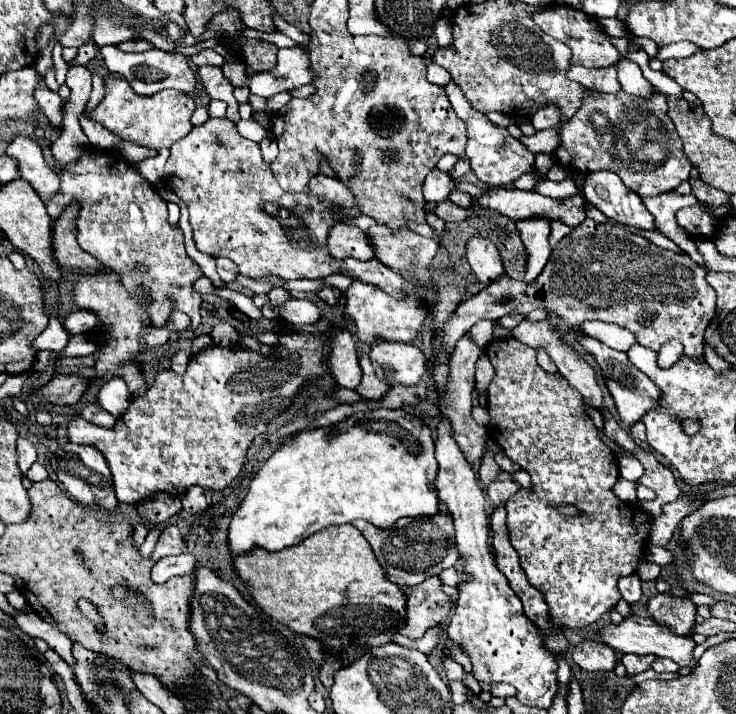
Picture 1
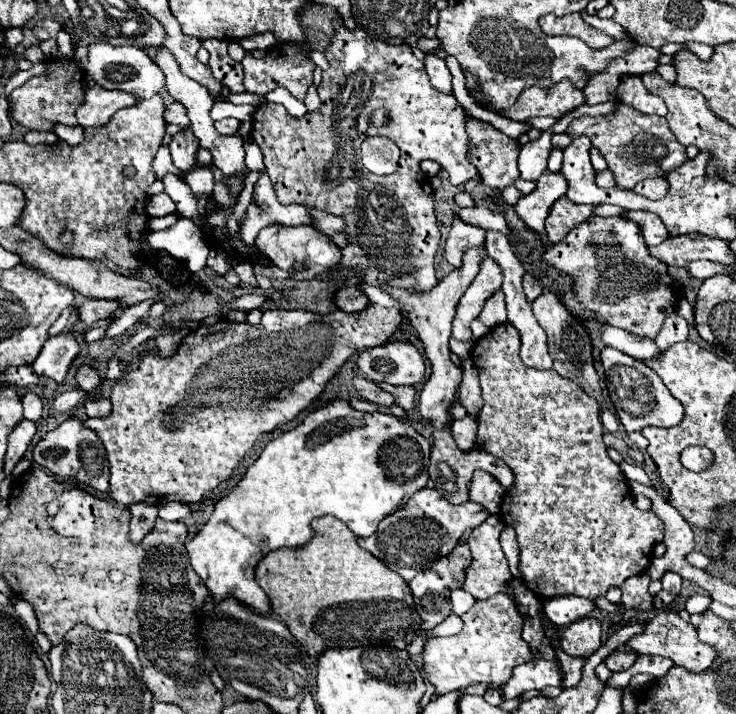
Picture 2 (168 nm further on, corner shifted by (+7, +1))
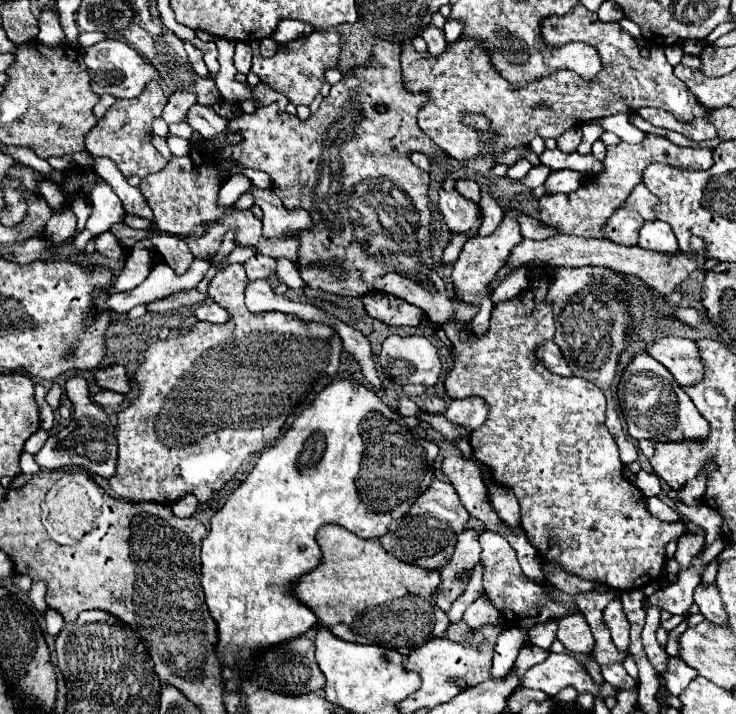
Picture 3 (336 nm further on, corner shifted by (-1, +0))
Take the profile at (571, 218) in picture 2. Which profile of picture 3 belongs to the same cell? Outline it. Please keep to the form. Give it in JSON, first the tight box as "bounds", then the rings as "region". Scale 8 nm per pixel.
{"bounds":[538,134,714,238],"region":[[[648,134],[648,138],[638,146],[620,142],[618,146],[608,146],[604,158],[604,170],[594,174],[594,180],[586,178],[584,184],[581,184],[577,190],[567,194],[544,194],[538,202],[540,220],[548,226],[554,226],[562,234],[574,234],[582,238],[604,238],[602,234],[604,222],[608,222],[608,218],[628,200],[634,186],[642,182],[644,168],[650,166],[652,162],[662,162],[682,170],[708,170],[714,164],[712,150],[682,148],[658,134]]]}

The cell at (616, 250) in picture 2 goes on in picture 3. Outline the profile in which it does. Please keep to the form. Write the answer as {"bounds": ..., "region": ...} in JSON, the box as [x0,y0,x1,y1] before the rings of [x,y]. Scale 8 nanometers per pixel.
{"bounds":[604,208,644,246],"region":[[[620,208],[608,220],[608,224],[604,228],[604,236],[612,242],[634,246],[638,240],[638,230],[642,228],[642,224],[644,224],[644,220],[640,218],[640,214],[636,210]]]}

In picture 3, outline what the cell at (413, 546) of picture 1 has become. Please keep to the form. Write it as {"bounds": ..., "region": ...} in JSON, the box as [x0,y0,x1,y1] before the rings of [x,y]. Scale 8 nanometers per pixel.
{"bounds":[380,478,470,570],"region":[[[434,478],[428,490],[422,496],[418,496],[418,500],[412,504],[408,514],[390,524],[388,534],[382,536],[380,542],[392,556],[400,560],[408,564],[424,566],[428,570],[436,570],[446,566],[448,560],[452,558],[456,536],[460,534],[460,530],[466,528],[468,520],[470,520],[470,514],[462,506],[452,484],[446,480]]]}

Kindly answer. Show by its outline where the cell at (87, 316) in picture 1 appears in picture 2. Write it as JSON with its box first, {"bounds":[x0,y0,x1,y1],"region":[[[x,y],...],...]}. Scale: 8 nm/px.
{"bounds":[78,299,118,327],"region":[[[88,299],[78,307],[78,317],[86,327],[92,327],[94,321],[110,317],[116,311],[118,303],[116,301],[106,301],[106,299]]]}

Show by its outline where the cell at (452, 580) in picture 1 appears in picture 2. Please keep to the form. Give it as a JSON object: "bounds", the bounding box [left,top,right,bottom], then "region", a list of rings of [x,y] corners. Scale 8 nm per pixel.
{"bounds":[462,515,512,599],"region":[[[490,515],[482,525],[478,525],[470,537],[468,537],[468,545],[470,545],[470,551],[472,556],[472,563],[470,567],[466,569],[466,577],[464,577],[464,585],[462,589],[468,591],[470,595],[474,595],[476,599],[488,599],[496,593],[508,593],[506,589],[506,581],[512,577],[512,573],[508,571],[508,561],[500,549],[500,543],[498,543],[498,537],[500,537],[500,531],[504,529],[504,523],[500,521],[498,515]]]}

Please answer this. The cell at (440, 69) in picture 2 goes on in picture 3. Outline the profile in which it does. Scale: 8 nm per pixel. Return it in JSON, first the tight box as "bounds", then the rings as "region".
{"bounds":[422,24,446,54],"region":[[[428,24],[428,28],[424,28],[422,38],[428,44],[428,52],[430,54],[442,54],[446,48],[446,38],[444,38],[444,30],[436,28],[434,24]]]}

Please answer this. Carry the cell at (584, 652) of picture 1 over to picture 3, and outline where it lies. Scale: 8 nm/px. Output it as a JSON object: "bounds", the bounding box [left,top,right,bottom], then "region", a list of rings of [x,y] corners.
{"bounds":[556,614,594,654],"region":[[[570,614],[558,620],[556,638],[564,644],[568,652],[590,654],[594,648],[594,638],[590,626],[582,614]]]}

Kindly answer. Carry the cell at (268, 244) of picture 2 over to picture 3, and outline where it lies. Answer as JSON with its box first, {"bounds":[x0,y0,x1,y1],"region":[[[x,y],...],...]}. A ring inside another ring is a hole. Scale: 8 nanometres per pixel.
{"bounds":[140,156,298,264],"region":[[[190,156],[176,158],[166,164],[166,168],[158,174],[150,174],[148,178],[140,180],[140,192],[144,194],[148,206],[154,212],[156,224],[160,224],[160,230],[168,230],[174,236],[180,236],[188,240],[190,252],[194,258],[208,258],[212,260],[218,254],[218,248],[222,244],[222,238],[226,232],[234,232],[236,246],[252,246],[256,248],[256,254],[272,256],[272,258],[288,258],[292,264],[296,264],[298,256],[298,238],[290,238],[284,242],[268,242],[262,236],[262,222],[252,214],[252,210],[236,210],[234,206],[218,206],[218,190],[224,184],[224,178],[218,170],[216,162],[202,162],[194,164]],[[206,224],[206,230],[202,236],[194,236],[194,228]]]}

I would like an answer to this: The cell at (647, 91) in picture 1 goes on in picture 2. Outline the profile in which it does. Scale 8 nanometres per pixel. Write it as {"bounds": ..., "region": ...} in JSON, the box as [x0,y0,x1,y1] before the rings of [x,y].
{"bounds":[616,75,668,117],"region":[[[632,75],[622,77],[616,97],[622,99],[626,105],[632,105],[640,113],[654,113],[654,115],[665,117],[668,112],[664,101],[660,97],[654,97],[644,87],[640,77],[632,77]]]}

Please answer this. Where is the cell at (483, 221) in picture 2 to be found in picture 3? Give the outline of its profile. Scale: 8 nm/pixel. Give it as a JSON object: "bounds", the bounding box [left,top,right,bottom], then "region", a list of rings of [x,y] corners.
{"bounds":[520,216,558,240],"region":[[[520,216],[520,230],[522,230],[522,236],[530,238],[530,240],[546,240],[546,238],[558,234],[556,228],[546,226],[532,216]]]}

